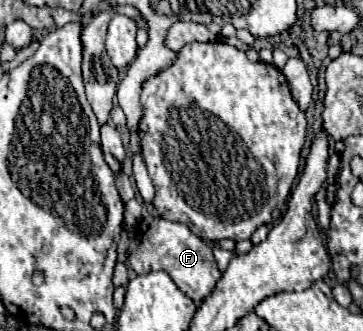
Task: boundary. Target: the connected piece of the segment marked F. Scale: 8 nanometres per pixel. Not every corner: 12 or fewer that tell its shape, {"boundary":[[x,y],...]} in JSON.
{"boundary":[[148,216],[128,262],[164,270],[196,304],[222,276],[210,242]]}

